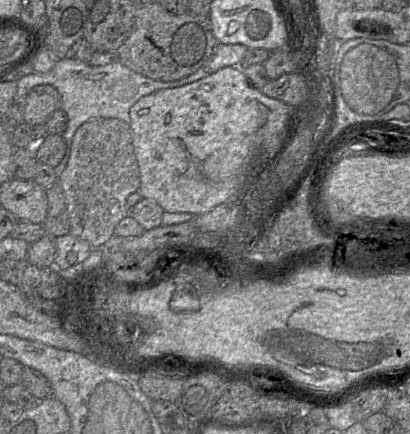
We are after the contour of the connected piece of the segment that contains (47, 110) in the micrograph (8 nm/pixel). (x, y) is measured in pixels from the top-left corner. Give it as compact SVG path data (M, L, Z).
M48 84L34 86L25 97L24 123L30 126L45 124L58 109L61 109L61 99L55 87Z

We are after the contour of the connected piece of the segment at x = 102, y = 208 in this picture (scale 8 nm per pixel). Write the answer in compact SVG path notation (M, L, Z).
M95 118L83 123L73 136L69 160L57 184L65 196L70 234L87 241L92 249L100 249L114 235L117 224L130 214L126 199L140 187L130 124L115 118Z

